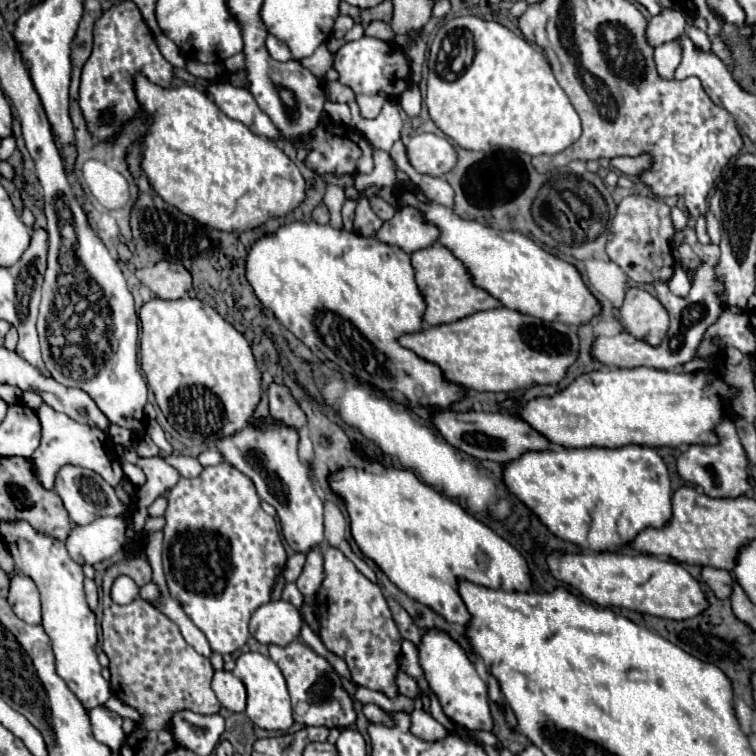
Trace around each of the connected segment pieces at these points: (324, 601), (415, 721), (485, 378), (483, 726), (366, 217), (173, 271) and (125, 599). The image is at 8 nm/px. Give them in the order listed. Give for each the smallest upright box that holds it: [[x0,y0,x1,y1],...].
[[316,548,402,698],[410,695,448,740],[398,308,578,392],[418,630,494,732],[354,198,382,236],[136,260,192,300],[111,576,139,604]]

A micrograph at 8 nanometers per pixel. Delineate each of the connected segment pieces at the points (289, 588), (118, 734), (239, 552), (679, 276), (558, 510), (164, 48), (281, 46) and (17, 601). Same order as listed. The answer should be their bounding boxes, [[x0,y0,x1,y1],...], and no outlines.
[[282,584,304,614],[90,706,124,752],[164,462,286,654],[668,266,692,298],[502,446,672,552],[156,34,186,68],[266,36,292,62],[8,574,42,624]]

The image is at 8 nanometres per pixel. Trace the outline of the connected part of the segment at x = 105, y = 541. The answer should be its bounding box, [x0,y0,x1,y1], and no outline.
[66,516,126,566]

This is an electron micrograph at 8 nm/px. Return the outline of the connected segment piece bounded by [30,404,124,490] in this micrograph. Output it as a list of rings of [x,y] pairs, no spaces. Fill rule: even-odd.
[[[42,404],[36,410],[36,416],[42,424],[42,440],[36,452],[32,454],[32,472],[36,472],[36,480],[40,480],[40,486],[52,490],[54,488],[54,478],[60,468],[60,464],[76,464],[88,470],[98,472],[110,486],[116,486],[122,478],[122,466],[118,456],[114,454],[112,442],[106,432],[100,432],[100,428],[92,428],[86,424],[78,424],[70,416],[56,412],[54,408],[48,408],[48,404]]]

